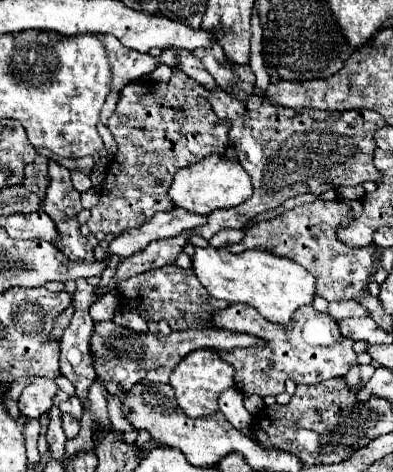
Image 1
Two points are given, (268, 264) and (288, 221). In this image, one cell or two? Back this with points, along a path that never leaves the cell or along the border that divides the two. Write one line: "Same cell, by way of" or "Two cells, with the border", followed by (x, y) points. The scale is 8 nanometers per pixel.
Two cells, with the border (231, 252), (238, 254), (250, 249), (261, 249), (275, 256), (290, 259), (290, 261), (298, 263), (298, 265), (301, 265), (309, 272)

